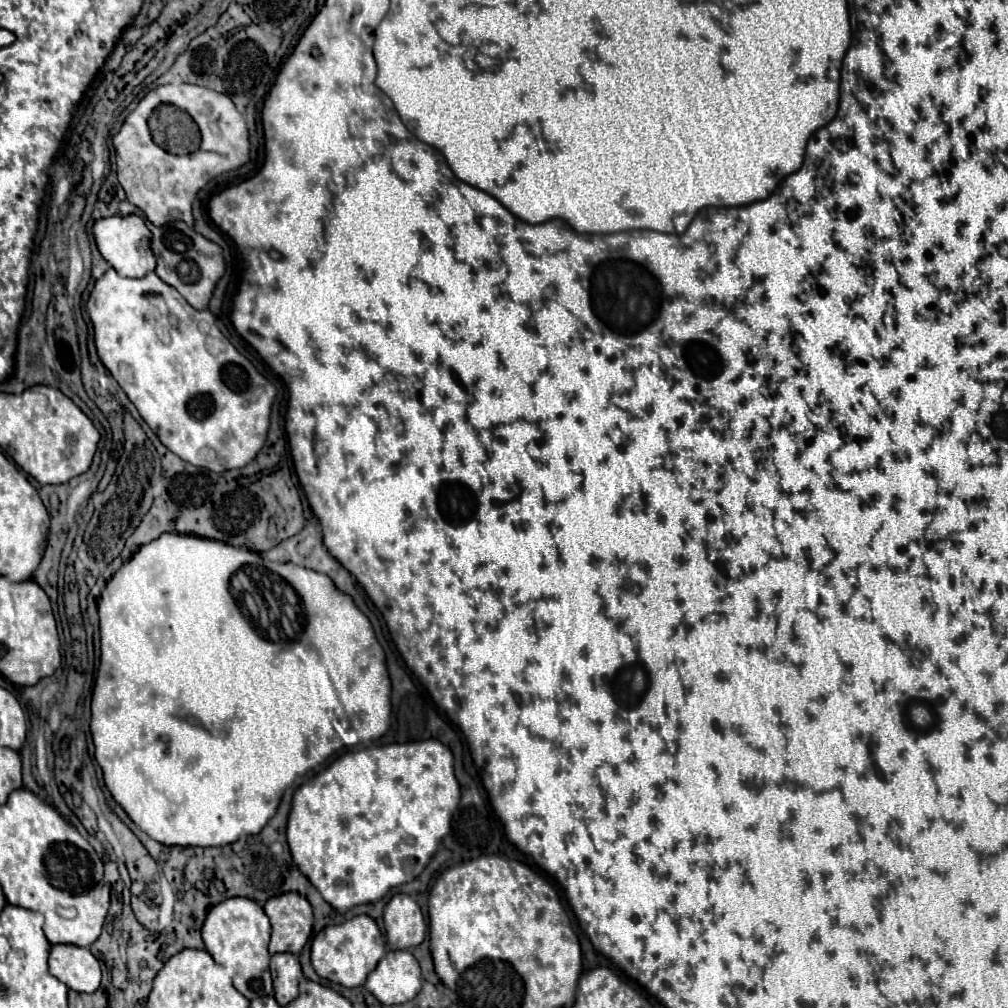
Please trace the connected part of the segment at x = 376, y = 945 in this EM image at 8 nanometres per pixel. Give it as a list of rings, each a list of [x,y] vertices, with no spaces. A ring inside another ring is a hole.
[[[359,915],[341,925],[325,927],[311,943],[311,965],[315,973],[331,983],[339,983],[343,987],[359,987],[365,983],[367,975],[377,967],[377,963],[385,957],[385,941],[377,927],[377,923],[367,917]]]

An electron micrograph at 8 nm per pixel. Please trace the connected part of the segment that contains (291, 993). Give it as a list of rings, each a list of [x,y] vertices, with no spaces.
[[[277,953],[271,957],[271,975],[273,975],[273,989],[275,1001],[285,1007],[293,1001],[299,993],[299,979],[303,977],[301,965],[295,955],[291,953]]]

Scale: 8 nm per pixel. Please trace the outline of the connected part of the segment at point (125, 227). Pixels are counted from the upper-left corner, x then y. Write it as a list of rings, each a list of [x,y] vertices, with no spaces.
[[[129,215],[129,217],[107,217],[107,219],[99,219],[93,225],[93,235],[95,235],[95,243],[99,253],[103,255],[103,259],[121,275],[121,277],[145,277],[147,273],[155,271],[155,257],[149,249],[149,241],[151,241],[151,231],[147,229],[145,221]]]

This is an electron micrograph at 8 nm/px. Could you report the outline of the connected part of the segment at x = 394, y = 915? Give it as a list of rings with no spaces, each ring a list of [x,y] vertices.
[[[401,893],[393,895],[393,899],[387,903],[383,911],[383,919],[391,949],[399,951],[423,943],[427,925],[419,905],[409,895],[401,895]]]

